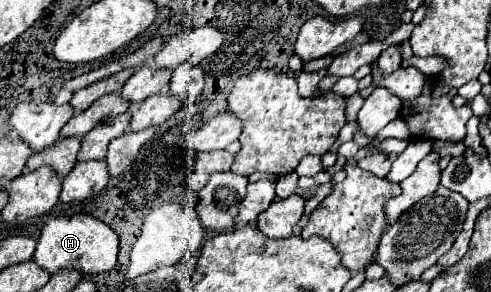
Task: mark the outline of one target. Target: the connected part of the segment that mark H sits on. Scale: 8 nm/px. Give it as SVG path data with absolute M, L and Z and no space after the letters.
M71 215L71 217L49 217L41 227L41 237L33 253L33 261L55 273L57 269L79 269L83 273L103 273L111 271L117 265L119 237L103 221L91 215Z

